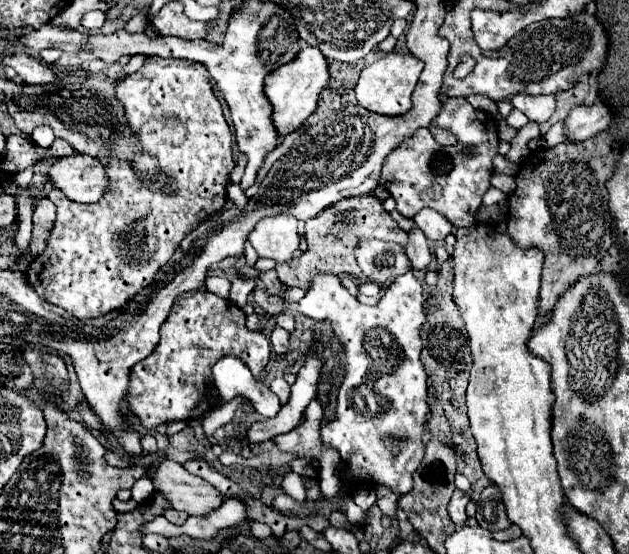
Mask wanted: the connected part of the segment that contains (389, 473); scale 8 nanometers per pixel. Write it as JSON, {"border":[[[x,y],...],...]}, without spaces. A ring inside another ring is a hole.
{"border":[[[407,272],[387,286],[377,304],[361,304],[337,276],[319,274],[311,280],[311,286],[298,302],[298,311],[305,316],[329,318],[333,332],[345,346],[341,352],[345,378],[339,388],[337,416],[321,426],[321,438],[325,444],[339,450],[345,468],[351,472],[351,482],[345,484],[345,490],[335,500],[339,504],[337,508],[345,512],[355,526],[365,522],[361,508],[353,502],[356,488],[363,483],[386,484],[395,494],[405,495],[411,491],[411,476],[424,456],[421,436],[425,432],[429,404],[427,372],[419,360],[423,350],[419,334],[425,322],[421,292],[423,288],[413,272]],[[385,438],[404,440],[393,450],[385,444]]]}

